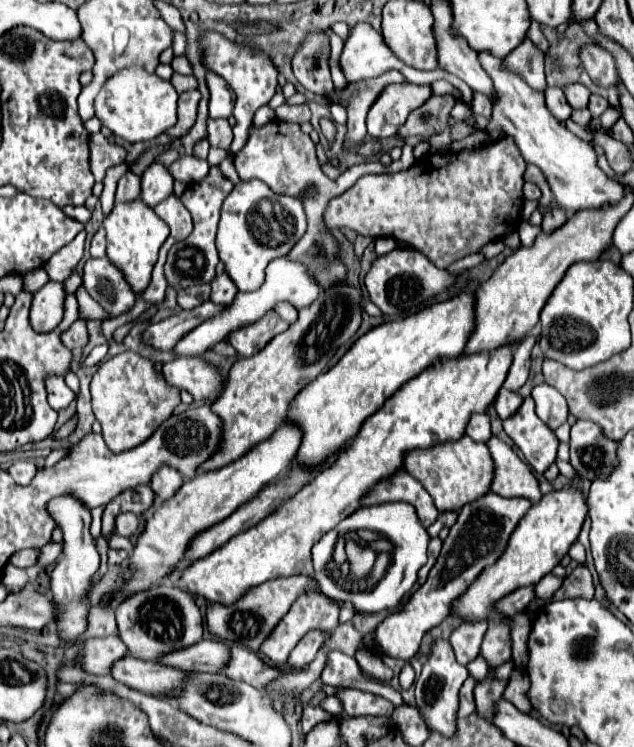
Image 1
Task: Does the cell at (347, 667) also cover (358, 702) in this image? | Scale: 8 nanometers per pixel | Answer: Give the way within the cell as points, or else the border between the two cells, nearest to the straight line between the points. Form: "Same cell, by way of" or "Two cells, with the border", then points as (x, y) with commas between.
Two cells, with the border (345, 688), (354, 688), (359, 689), (363, 692), (375, 693), (376, 695), (385, 697), (388, 701), (391, 701), (391, 704), (394, 704), (395, 707)

